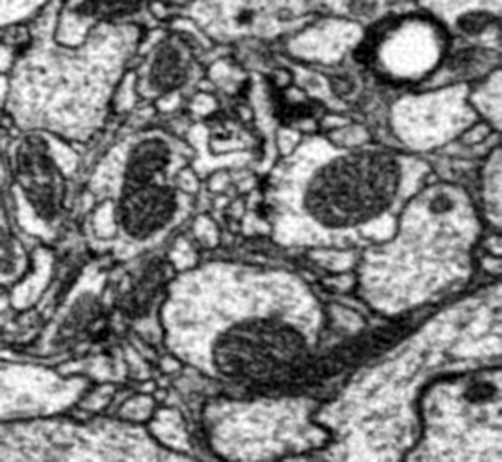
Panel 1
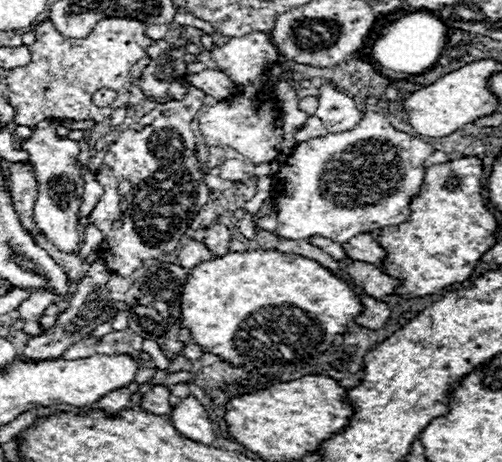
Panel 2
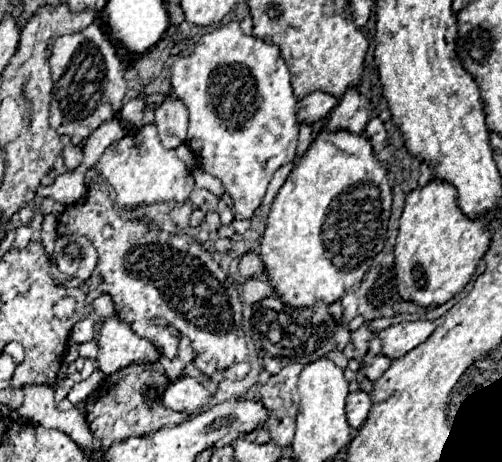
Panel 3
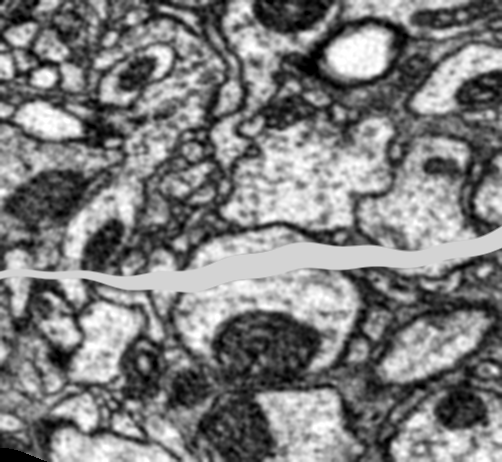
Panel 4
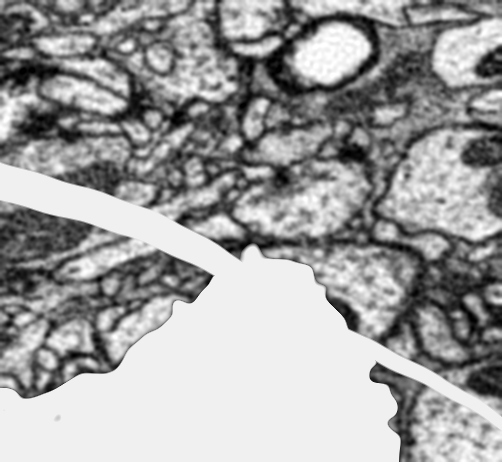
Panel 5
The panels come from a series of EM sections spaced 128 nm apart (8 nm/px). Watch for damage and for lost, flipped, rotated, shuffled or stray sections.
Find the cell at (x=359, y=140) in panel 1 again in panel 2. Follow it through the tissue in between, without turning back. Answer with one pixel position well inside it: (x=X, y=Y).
(x=337, y=113)

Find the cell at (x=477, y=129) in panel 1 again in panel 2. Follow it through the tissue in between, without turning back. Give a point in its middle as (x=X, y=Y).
(x=497, y=119)

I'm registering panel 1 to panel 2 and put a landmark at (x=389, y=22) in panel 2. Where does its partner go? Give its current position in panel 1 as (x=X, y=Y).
(x=382, y=37)

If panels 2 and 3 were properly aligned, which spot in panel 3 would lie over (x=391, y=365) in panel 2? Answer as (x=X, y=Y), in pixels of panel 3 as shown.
(x=421, y=141)

